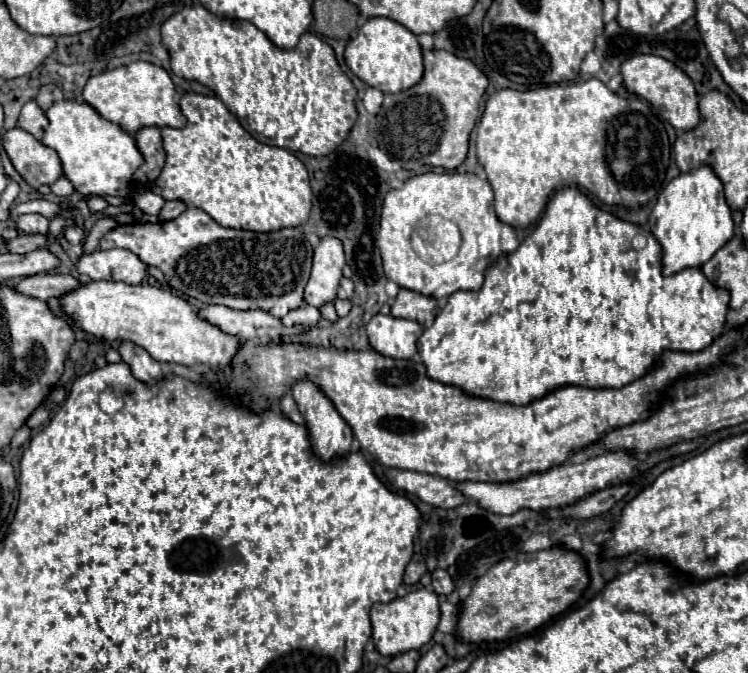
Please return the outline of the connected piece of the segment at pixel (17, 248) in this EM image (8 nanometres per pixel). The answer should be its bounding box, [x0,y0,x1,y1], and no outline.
[6,235,48,255]

